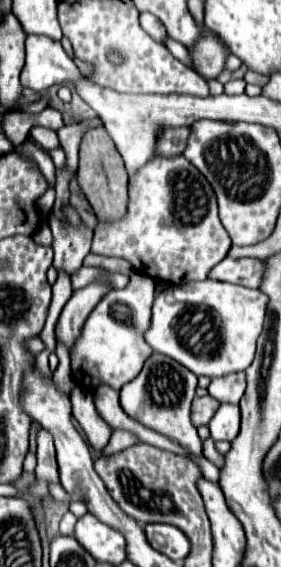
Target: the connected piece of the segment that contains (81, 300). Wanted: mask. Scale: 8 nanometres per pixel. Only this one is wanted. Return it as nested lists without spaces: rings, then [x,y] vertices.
[[[92,283],[88,287],[76,289],[70,301],[64,305],[60,319],[56,323],[56,341],[66,345],[68,351],[72,351],[76,339],[80,337],[84,321],[88,319],[90,311],[96,307],[96,303],[104,297],[108,289],[110,287],[104,283]]]

